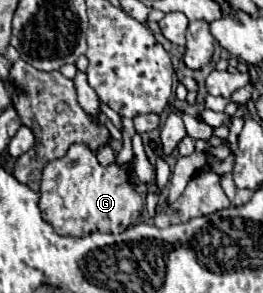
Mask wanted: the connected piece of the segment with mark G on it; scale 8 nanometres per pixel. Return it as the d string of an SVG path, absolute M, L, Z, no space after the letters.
M86 144L70 146L68 154L54 160L42 172L40 210L60 236L88 236L92 232L120 234L142 214L142 196L128 184L128 166L102 166Z

